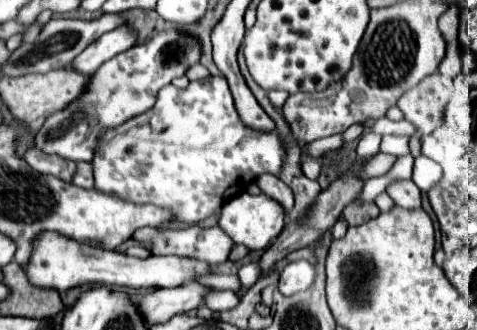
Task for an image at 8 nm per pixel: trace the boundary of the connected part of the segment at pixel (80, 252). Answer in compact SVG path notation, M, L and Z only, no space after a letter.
M46 231L36 237L34 253L26 267L26 275L30 283L38 287L50 287L56 291L66 291L84 283L100 283L100 285L118 285L132 289L172 289L192 281L198 281L204 275L210 275L212 267L204 261L188 259L188 257L156 257L150 255L146 259L130 257L118 251L96 249L84 243L76 243L60 233Z

